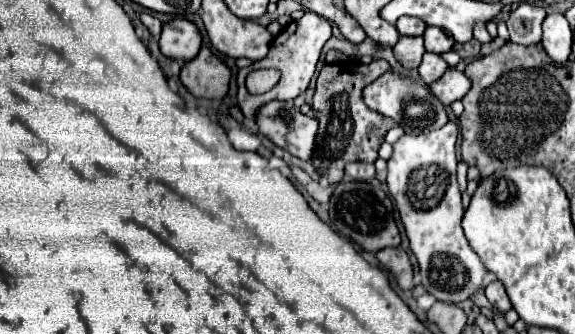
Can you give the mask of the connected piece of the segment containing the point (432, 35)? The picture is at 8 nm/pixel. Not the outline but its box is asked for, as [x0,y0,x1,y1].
[422,27,456,55]

